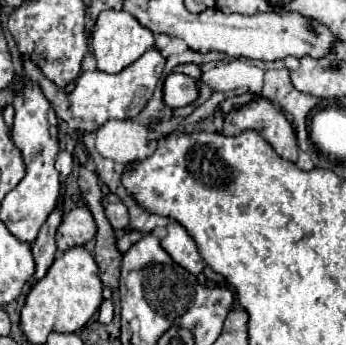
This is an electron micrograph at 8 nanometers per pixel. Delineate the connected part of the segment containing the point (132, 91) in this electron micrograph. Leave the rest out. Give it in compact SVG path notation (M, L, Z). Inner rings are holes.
M151 48L141 58L137 58L131 66L121 70L119 74L107 74L107 72L99 72L99 70L83 72L79 76L73 92L67 94L63 90L57 90L57 86L53 82L49 82L29 58L25 58L25 68L27 68L31 80L37 82L43 88L45 96L55 106L59 118L65 120L71 130L81 132L81 134L97 132L109 120L131 120L131 118L135 118L145 108L149 98L153 96L153 90L155 90L157 82L161 80L161 74L163 74L163 66L165 66L165 58L161 56L161 52L157 48Z

